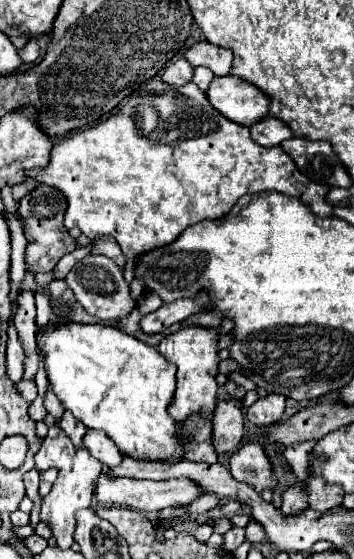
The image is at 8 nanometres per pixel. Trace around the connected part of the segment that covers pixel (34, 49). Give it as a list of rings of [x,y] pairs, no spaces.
[[[33,40],[27,48],[23,46],[23,48],[19,50],[19,56],[21,56],[21,60],[23,60],[23,62],[35,62],[35,60],[37,60],[37,56],[39,56],[39,46],[37,46],[37,42]]]

